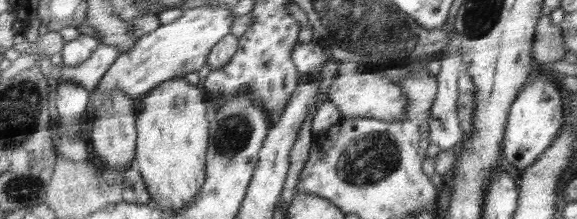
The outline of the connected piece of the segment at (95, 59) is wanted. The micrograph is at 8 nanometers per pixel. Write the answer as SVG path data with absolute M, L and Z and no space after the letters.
M99 43L90 59L79 66L62 65L59 68L61 75L58 82L64 81L76 82L80 86L86 87L86 90L92 92L104 78L106 72L113 66L117 60L119 48L116 45L107 45Z

